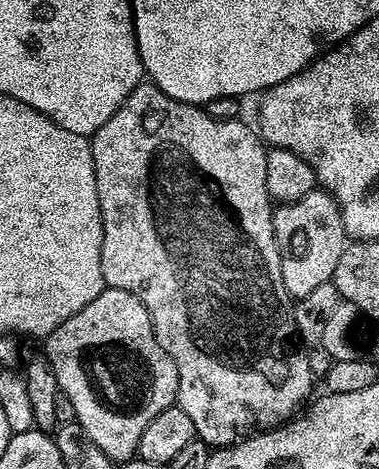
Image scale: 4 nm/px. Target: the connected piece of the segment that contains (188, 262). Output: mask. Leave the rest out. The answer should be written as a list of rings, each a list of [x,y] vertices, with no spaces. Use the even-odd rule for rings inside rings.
[[[145,80],[133,89],[127,100],[123,100],[115,116],[111,116],[111,120],[107,120],[103,128],[91,135],[91,145],[99,212],[103,220],[103,280],[108,289],[131,292],[131,296],[138,298],[147,308],[159,344],[169,353],[171,360],[175,360],[175,372],[179,376],[176,405],[181,406],[191,419],[191,424],[195,424],[197,438],[211,448],[220,448],[233,446],[242,438],[249,438],[253,434],[284,426],[306,405],[310,397],[308,394],[313,390],[313,370],[309,367],[308,360],[299,351],[293,350],[289,343],[289,337],[295,331],[295,302],[289,297],[283,284],[281,257],[273,231],[275,206],[267,192],[267,146],[259,137],[258,131],[254,127],[252,130],[251,127],[244,126],[241,120],[215,120],[204,108],[176,102],[152,82]]]

